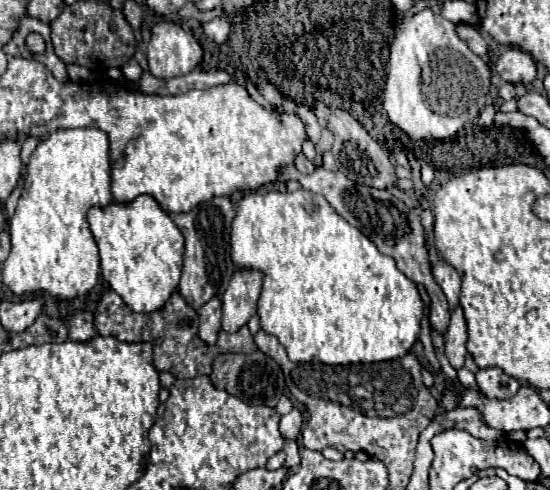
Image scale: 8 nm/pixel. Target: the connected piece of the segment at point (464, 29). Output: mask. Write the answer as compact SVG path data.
M458 24L458 36L468 44L468 48L478 54L478 56L484 56L488 50L486 50L486 42L480 34L478 28L470 26L470 24Z

